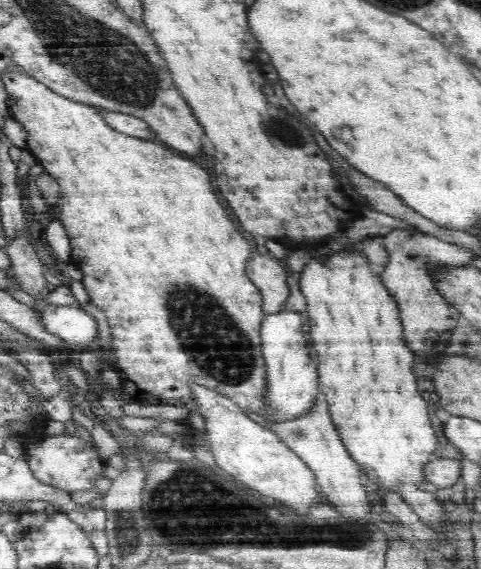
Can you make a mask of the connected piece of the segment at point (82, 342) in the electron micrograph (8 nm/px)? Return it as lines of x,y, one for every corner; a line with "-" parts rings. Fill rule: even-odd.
44,303
40,313
44,331
60,337
65,344
79,349
96,345
98,325
93,317
78,305
60,306

